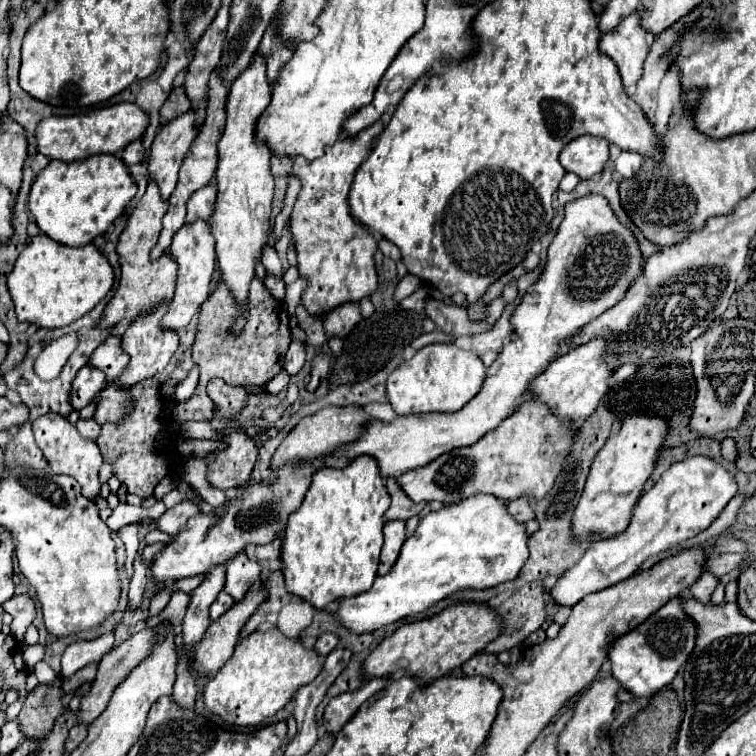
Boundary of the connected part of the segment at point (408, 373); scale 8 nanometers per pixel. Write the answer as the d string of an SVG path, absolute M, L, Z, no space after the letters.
M437 343L419 349L409 361L401 363L387 377L387 395L397 415L457 411L465 407L483 387L487 367L475 351L459 349L453 343Z

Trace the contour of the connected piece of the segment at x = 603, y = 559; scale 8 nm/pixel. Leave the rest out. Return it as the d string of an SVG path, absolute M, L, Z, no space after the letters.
M693 455L673 463L661 475L661 479L637 501L629 527L619 535L595 541L577 565L557 579L555 587L551 589L553 599L559 605L573 607L585 595L603 591L629 579L649 557L665 553L671 547L677 547L705 531L735 493L735 477L723 465L705 455Z

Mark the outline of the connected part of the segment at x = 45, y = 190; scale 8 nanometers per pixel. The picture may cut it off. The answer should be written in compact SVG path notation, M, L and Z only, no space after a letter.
M93 155L71 163L55 159L33 181L29 211L45 235L69 247L79 247L105 233L135 193L137 185L129 175L127 165L115 155Z

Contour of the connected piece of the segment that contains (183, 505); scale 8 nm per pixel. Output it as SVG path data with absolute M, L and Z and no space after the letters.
M183 499L181 503L177 503L175 507L167 509L167 511L159 517L157 527L159 527L161 531L169 533L169 535L177 535L177 533L187 525L187 521L189 521L191 517L199 515L199 513L201 513L201 509L199 509L199 505L197 505L195 501Z

